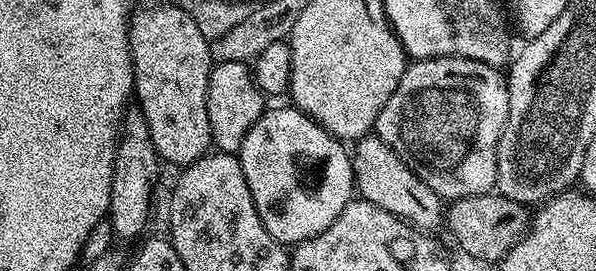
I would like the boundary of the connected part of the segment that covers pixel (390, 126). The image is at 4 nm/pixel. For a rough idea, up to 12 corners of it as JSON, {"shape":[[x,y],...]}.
{"shape":[[467,57],[407,64],[376,135],[443,199],[497,186],[510,90]]}

